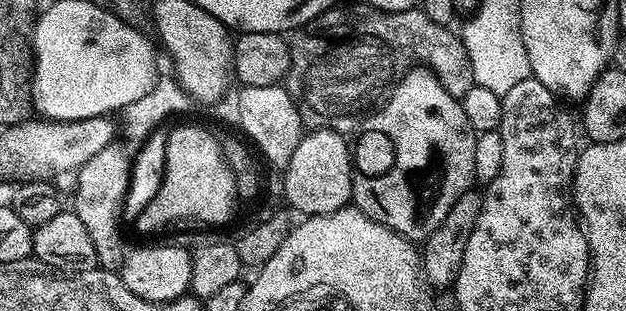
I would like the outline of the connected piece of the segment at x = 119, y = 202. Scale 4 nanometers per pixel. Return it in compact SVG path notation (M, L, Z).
M111 142L98 154L92 154L92 158L88 158L88 162L84 162L84 166L76 173L78 181L74 184L72 211L78 215L80 222L84 222L89 236L92 237L92 246L96 246L99 265L111 270L119 265L124 255L122 240L118 237L118 222L120 223L126 191L129 190L131 163L131 153L126 153L118 142Z

